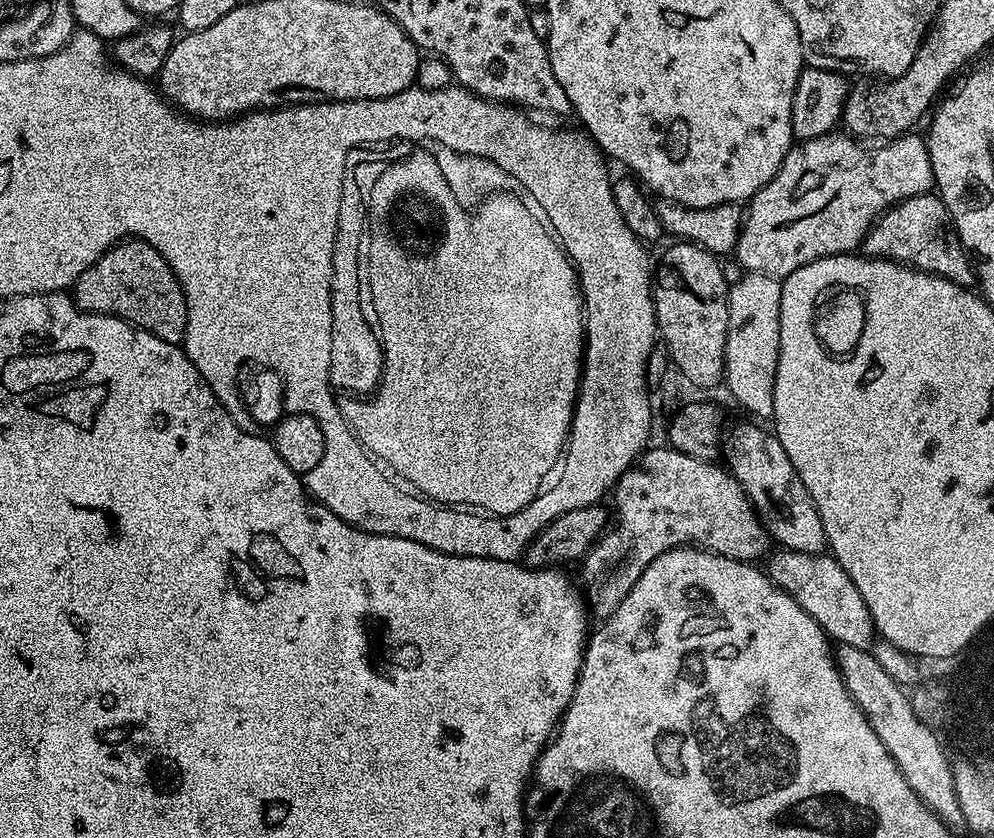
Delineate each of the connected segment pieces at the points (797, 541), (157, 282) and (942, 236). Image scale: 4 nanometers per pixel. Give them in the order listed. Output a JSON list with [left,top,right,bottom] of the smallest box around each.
[[722,424,828,554],[74,238,188,345],[862,192,977,288]]

